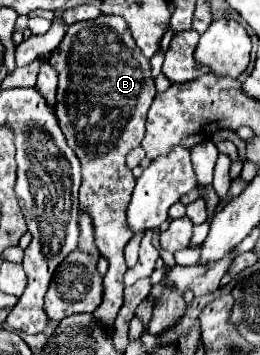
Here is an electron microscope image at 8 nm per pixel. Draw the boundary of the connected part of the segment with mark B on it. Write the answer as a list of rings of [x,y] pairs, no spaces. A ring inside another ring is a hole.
[[[98,16],[94,20],[76,22],[68,26],[68,32],[60,46],[52,52],[50,64],[58,72],[58,90],[56,90],[56,118],[66,136],[68,146],[76,152],[82,164],[82,186],[80,186],[80,210],[90,214],[96,232],[96,246],[110,260],[110,268],[104,276],[104,302],[96,308],[96,318],[100,322],[114,322],[120,306],[122,306],[122,276],[126,272],[124,262],[124,246],[132,238],[132,230],[126,222],[126,208],[132,198],[132,190],[136,186],[136,178],[126,166],[126,154],[140,146],[144,138],[146,112],[156,96],[154,80],[150,78],[150,60],[140,54],[140,48],[132,42],[128,34],[128,26],[124,26],[122,18],[116,16]]]

